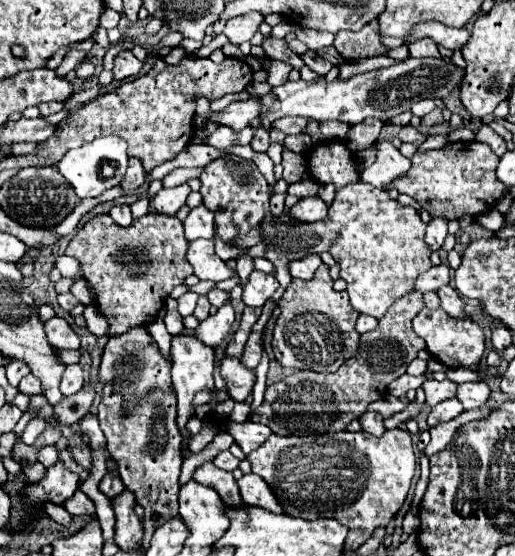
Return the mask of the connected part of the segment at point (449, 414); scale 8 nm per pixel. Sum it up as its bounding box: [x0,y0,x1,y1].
[427,397,463,427]

